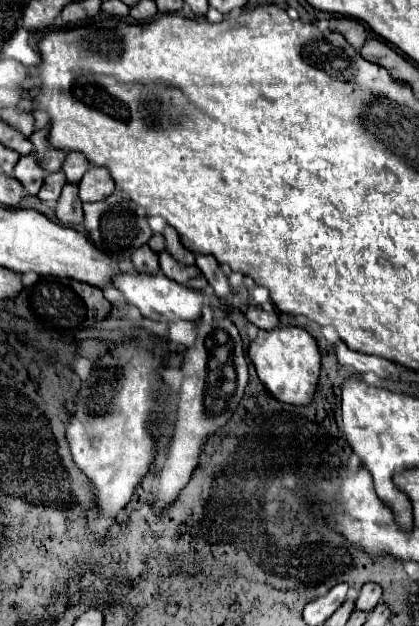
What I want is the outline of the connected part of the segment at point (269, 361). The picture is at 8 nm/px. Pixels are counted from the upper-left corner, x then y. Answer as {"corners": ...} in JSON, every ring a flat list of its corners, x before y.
{"corners":[[276,327,274,331,258,331,258,337,248,349,248,355,258,371,260,381,278,401,302,407,314,399,316,385,320,379,322,353,308,331,300,327]]}

